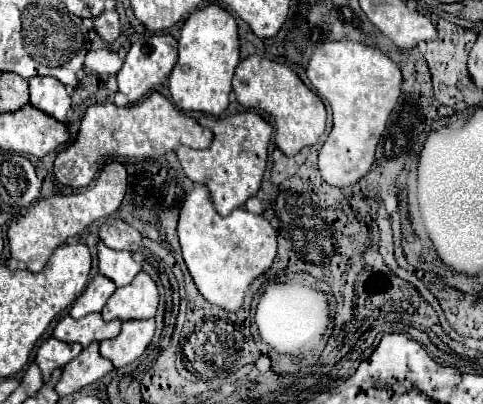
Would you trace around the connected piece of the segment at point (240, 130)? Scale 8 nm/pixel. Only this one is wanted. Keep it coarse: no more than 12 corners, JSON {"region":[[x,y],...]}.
{"region":[[257,112],[201,116],[207,150],[177,148],[221,216],[261,188],[273,126]]}

